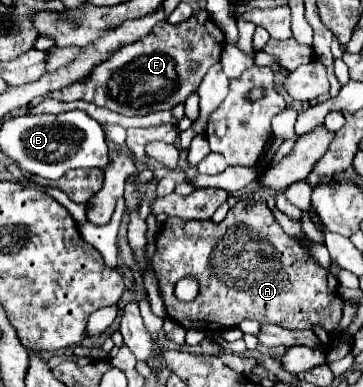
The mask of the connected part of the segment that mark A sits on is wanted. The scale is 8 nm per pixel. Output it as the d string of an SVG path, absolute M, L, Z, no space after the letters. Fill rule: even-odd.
M239 200L225 216L225 220L221 222L221 226L215 226L211 220L179 220L179 218L169 218L165 224L163 224L163 232L157 234L157 240L155 240L155 276L161 284L161 298L165 302L165 310L169 314L169 318L173 322L177 322L179 326L183 326L185 330L189 328L201 328L203 332L221 332L221 330L227 330L231 326L237 326L241 320L257 320L259 324L267 322L267 324L279 324L283 328L289 328L289 330L313 330L315 326L321 326L327 330L327 334L331 336L331 340L337 340L339 334L337 334L337 326L341 322L341 316L343 316L343 300L339 294L329 294L327 290L327 270L323 266L317 264L317 260L309 254L309 242L305 240L299 240L299 238L291 238L289 234L285 232L265 232L265 226L273 226L271 224L271 210L265 208L265 202L263 200ZM185 276L193 276L197 278L199 282L199 292L195 296L193 302L179 302L177 296L173 294L173 288L175 284L185 278Z

